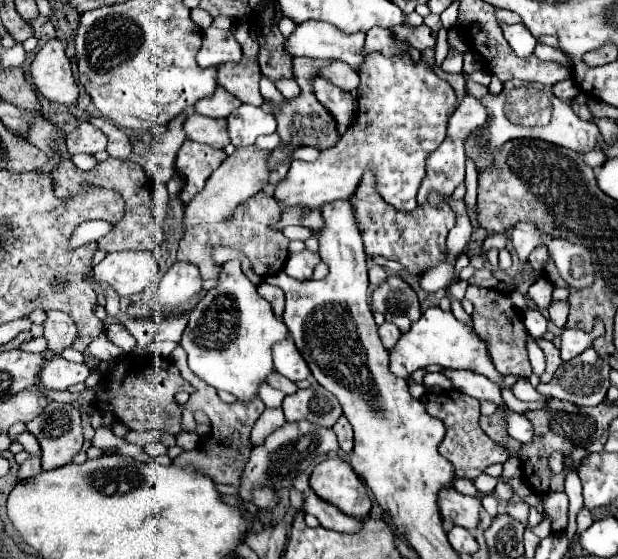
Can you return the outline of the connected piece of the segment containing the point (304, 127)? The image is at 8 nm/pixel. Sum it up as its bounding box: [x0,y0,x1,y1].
[268,57,338,169]

